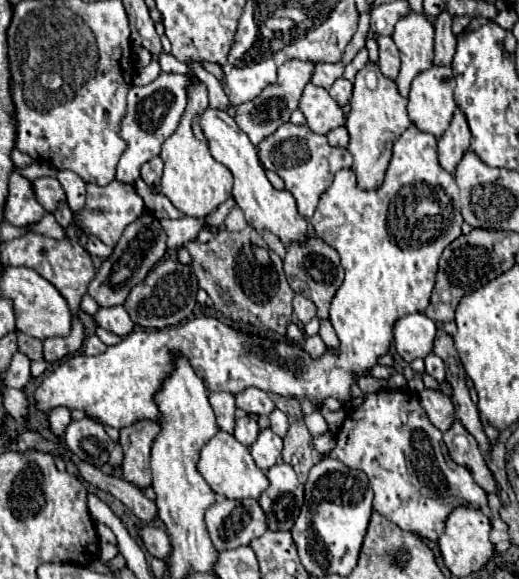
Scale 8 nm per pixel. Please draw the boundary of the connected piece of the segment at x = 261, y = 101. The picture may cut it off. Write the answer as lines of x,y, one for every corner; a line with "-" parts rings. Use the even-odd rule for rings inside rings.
298,59
286,61
278,69
278,81
274,85
268,85
254,101
248,101
248,103
242,103
236,107
236,123
250,137
250,141
254,145
258,145
264,137
272,135
280,125
284,125
290,119
292,111
298,109
302,89
310,81
312,69
314,69
314,65
308,61
298,61

